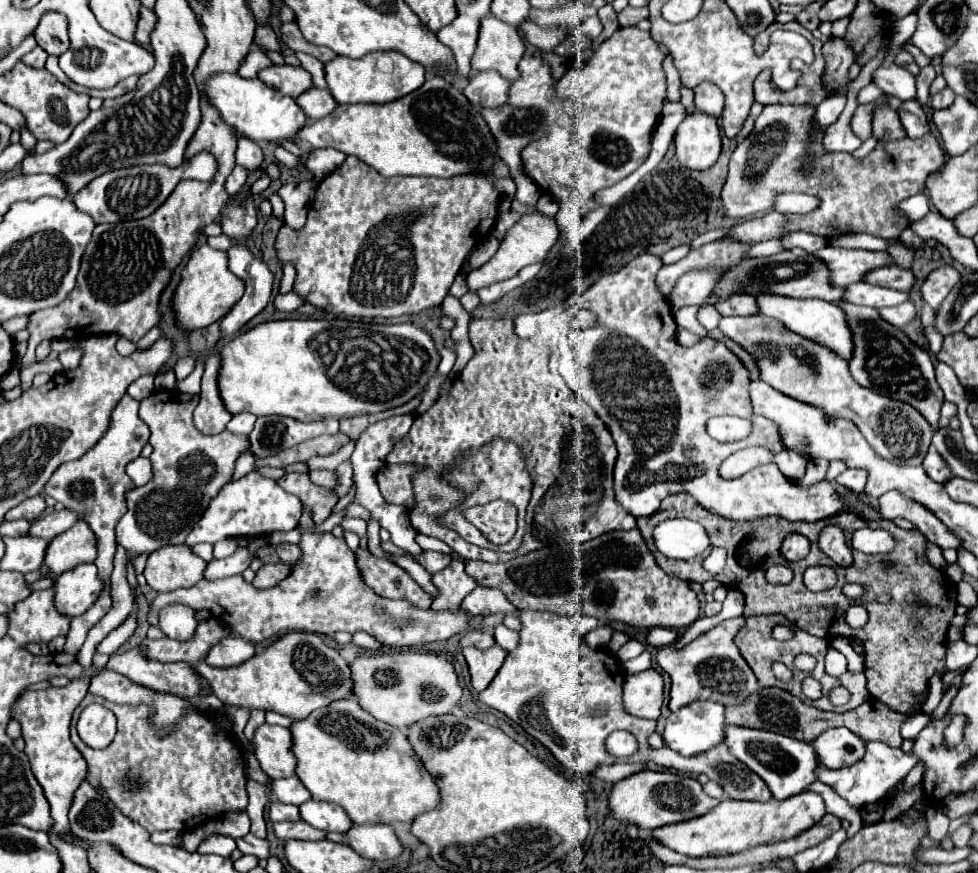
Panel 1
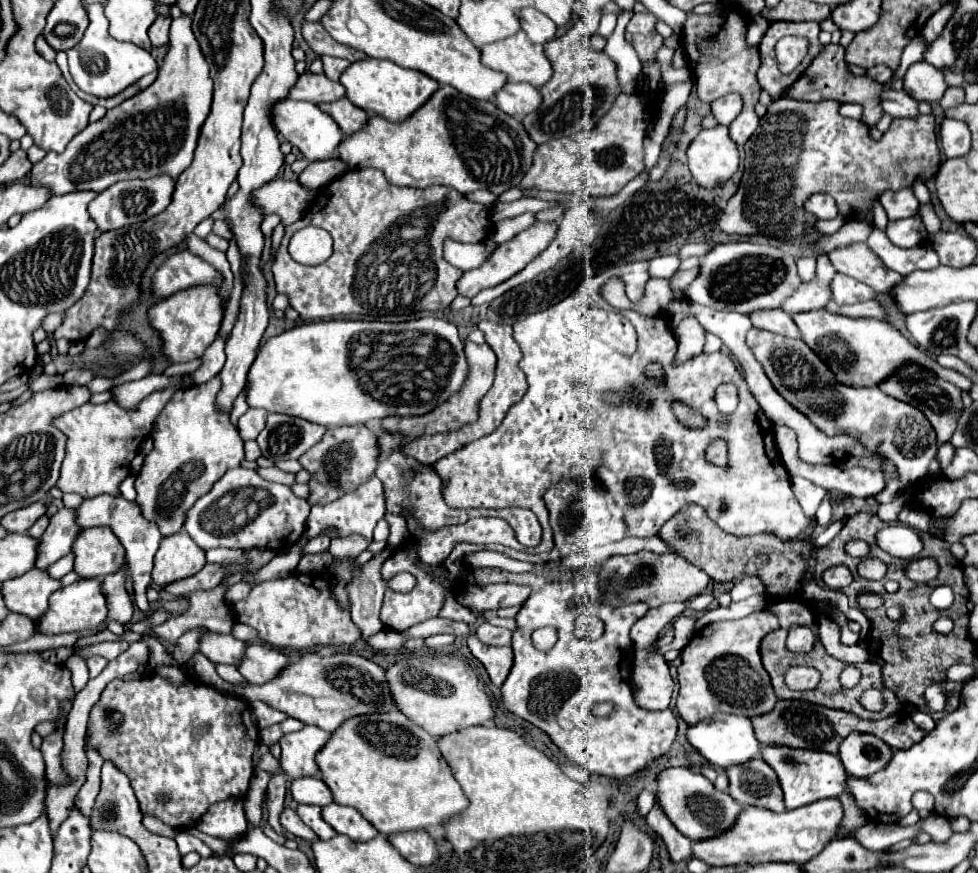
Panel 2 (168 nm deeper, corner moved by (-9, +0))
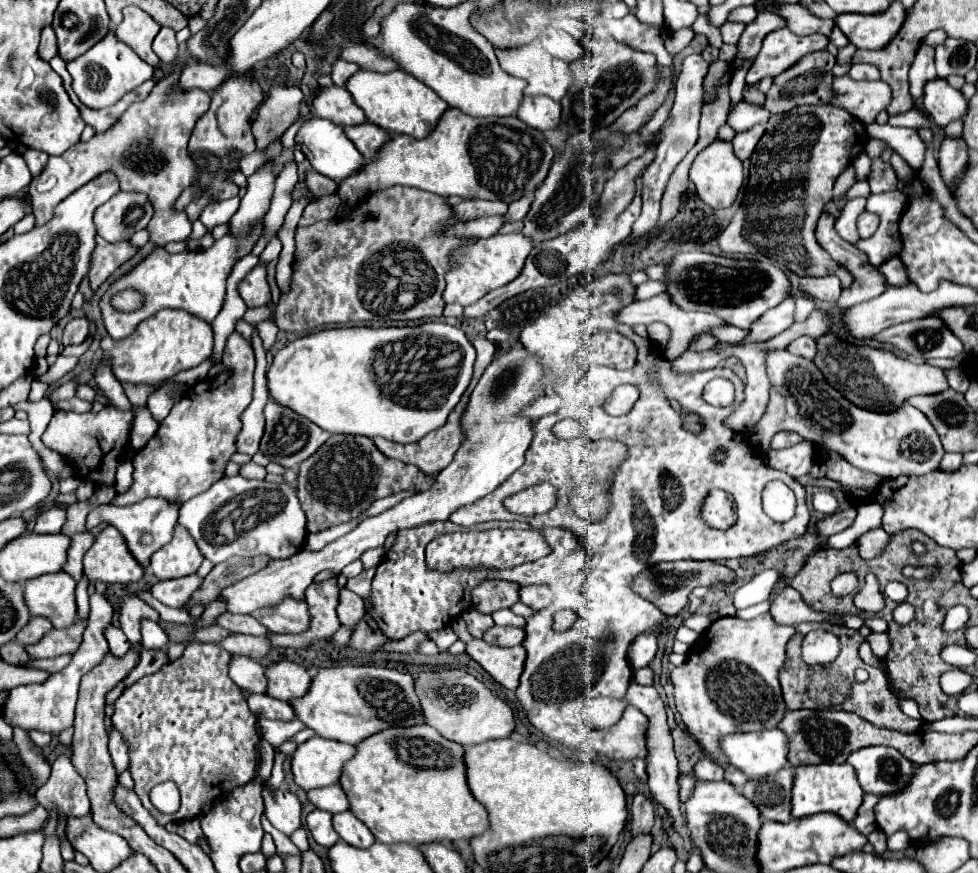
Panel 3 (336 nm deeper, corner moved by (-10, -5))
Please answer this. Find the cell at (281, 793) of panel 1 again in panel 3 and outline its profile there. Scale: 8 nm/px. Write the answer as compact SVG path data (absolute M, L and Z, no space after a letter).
M339 784L327 786L327 788L315 788L315 790L307 792L307 798L309 798L309 802L311 802L315 808L327 810L327 812L331 812L331 814L343 812L343 810L349 808L347 796L345 796L345 792L341 790Z

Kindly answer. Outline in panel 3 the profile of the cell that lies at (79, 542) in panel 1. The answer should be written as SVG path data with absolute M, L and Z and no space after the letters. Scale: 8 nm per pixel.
M107 526L97 534L83 564L83 576L91 582L129 584L143 578L143 568L135 562L123 536L113 526Z

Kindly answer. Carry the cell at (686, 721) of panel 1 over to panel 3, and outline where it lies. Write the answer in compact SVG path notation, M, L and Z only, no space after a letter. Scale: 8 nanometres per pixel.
M777 728L723 736L719 748L727 764L749 778L769 776L787 766L787 736Z

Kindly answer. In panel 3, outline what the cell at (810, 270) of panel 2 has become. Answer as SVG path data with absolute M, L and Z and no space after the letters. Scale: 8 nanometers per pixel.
M803 292L797 296L797 310L795 310L795 320L803 322L811 312L815 310L815 300L809 296L803 296Z

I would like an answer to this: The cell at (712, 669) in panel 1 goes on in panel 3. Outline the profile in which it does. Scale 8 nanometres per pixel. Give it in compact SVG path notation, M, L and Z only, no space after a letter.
M761 614L753 620L717 618L693 644L683 666L671 670L675 706L687 732L719 762L725 764L717 740L731 732L775 728L785 716L785 700L779 686L779 670L785 644L795 634L793 626L781 626L773 616Z

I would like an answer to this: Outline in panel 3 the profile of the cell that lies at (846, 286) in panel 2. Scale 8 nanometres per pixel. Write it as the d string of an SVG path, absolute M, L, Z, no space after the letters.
M823 276L823 278L801 278L801 290L807 292L815 300L837 302L843 288L837 276Z

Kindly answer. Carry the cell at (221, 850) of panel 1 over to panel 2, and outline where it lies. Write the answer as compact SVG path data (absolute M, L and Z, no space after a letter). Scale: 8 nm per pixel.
M226 799L226 801L214 803L206 811L206 815L202 815L202 819L198 821L198 829L212 837L220 837L224 841L238 839L238 835L246 833L246 829L248 829L244 801Z

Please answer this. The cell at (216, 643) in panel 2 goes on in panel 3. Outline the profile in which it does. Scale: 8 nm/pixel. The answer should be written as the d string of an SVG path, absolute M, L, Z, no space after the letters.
M231 656L229 676L239 688L247 688L253 694L265 694L267 680L263 676L263 666L249 656Z

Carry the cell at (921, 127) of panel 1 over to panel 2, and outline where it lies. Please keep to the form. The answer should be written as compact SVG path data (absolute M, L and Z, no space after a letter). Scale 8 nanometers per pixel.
M884 87L880 95L880 105L892 117L914 117L918 115L918 101L914 101L906 91L894 91Z

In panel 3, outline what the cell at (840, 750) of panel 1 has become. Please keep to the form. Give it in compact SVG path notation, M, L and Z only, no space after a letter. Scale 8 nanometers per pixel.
M887 746L861 748L859 752L851 752L847 762L855 768L861 788L871 794L897 792L913 774L913 764Z

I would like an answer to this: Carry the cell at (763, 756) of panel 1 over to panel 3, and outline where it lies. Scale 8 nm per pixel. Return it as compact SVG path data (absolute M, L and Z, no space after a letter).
M819 764L807 768L795 768L795 784L791 798L791 814L795 818L811 816L817 812L833 812L851 822L863 800L863 790L857 782L855 770L849 764Z

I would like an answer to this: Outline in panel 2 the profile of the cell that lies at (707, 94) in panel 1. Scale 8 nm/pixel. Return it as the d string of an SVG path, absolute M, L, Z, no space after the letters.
M726 95L712 103L712 115L718 119L720 125L730 125L742 111L742 97L740 95Z

